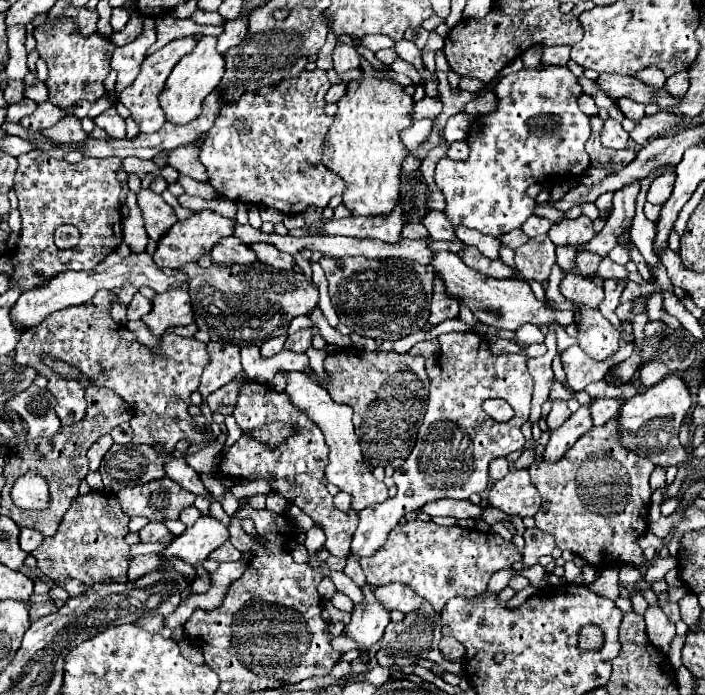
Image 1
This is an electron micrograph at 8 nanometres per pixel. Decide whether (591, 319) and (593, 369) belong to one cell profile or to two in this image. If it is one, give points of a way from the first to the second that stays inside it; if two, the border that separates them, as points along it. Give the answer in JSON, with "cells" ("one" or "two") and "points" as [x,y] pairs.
{"cells":"two","points":[[578,345],[588,356],[596,360],[607,360],[618,351],[619,331]]}

